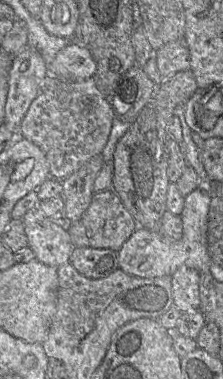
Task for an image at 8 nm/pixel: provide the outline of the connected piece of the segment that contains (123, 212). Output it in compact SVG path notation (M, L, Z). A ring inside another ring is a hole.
M112 189L93 193L91 201L81 217L75 222L65 224L74 247L107 248L115 252L138 227Z

